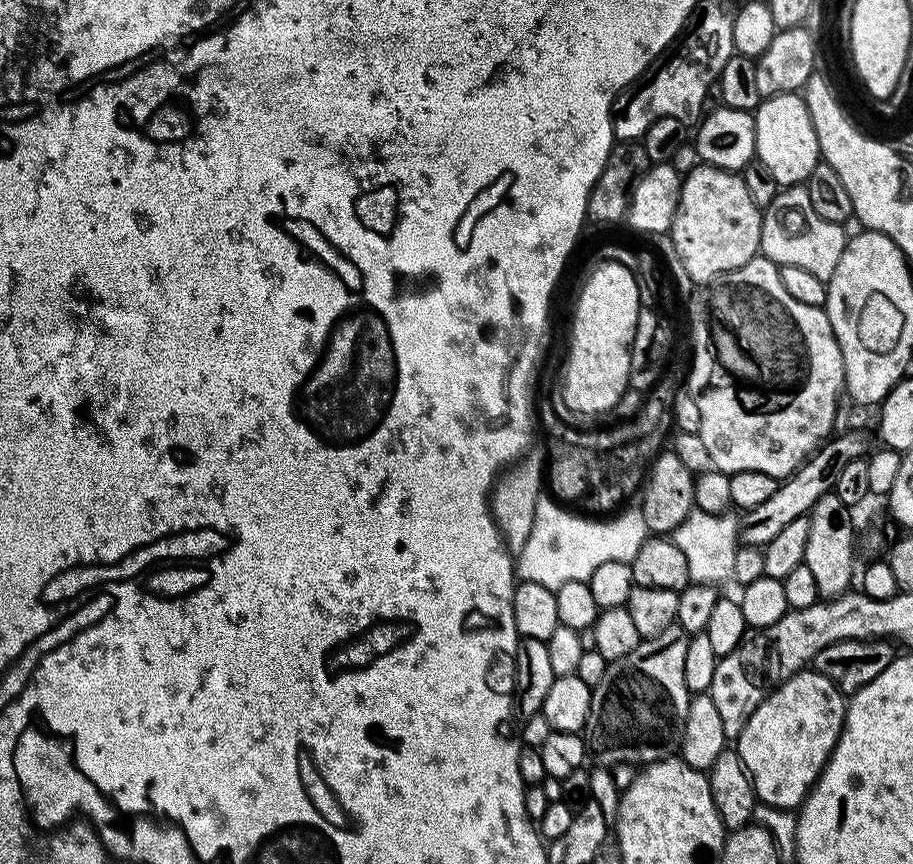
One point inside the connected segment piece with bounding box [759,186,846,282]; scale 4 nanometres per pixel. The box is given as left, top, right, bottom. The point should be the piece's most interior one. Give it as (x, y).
(823, 242)

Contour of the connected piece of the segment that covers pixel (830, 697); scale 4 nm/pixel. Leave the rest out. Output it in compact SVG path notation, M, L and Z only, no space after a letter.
M801 670L769 692L734 740L759 803L799 809L832 757L844 729L845 711L845 693L815 670Z

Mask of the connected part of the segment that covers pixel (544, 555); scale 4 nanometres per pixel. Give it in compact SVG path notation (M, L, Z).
M540 498L534 510L533 529L526 538L525 548L514 560L514 572L520 580L538 582L555 590L562 582L589 581L594 570L610 560L630 562L644 545L646 529L644 514L639 507L616 516L613 520L587 520L567 512L563 503Z

